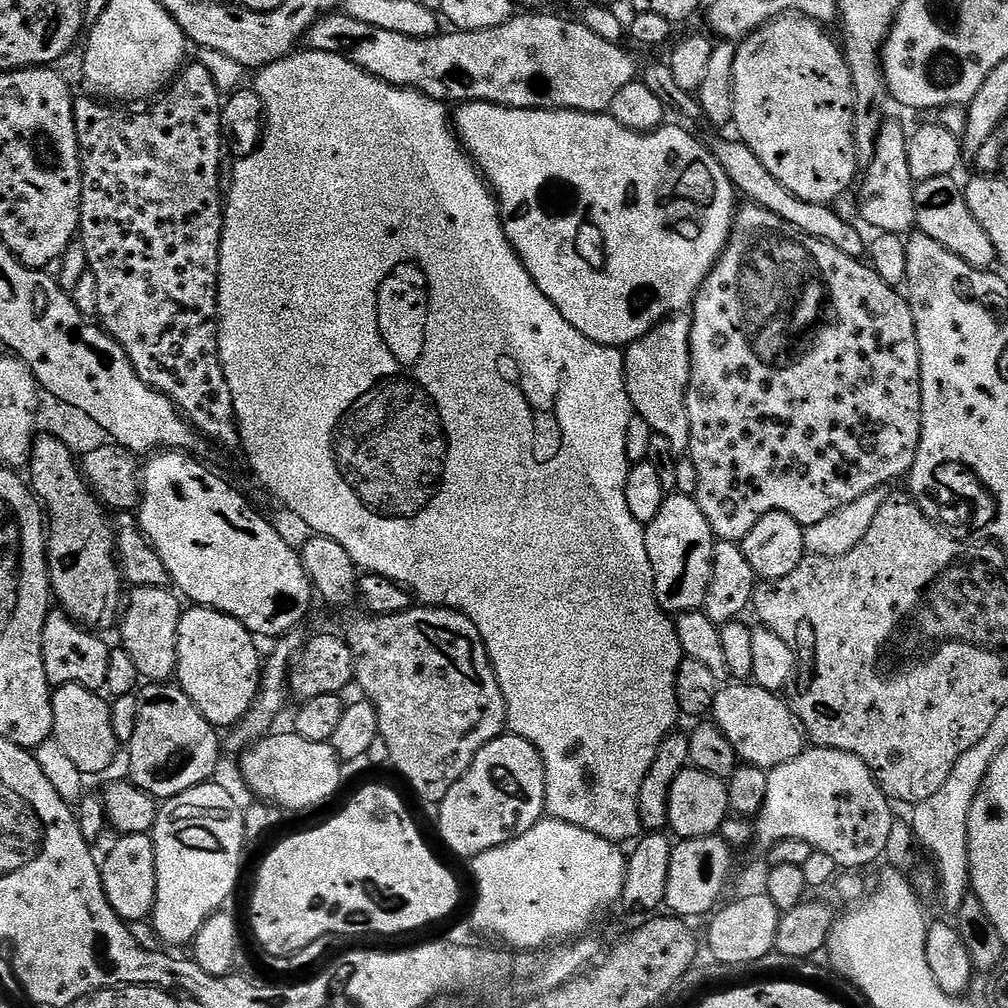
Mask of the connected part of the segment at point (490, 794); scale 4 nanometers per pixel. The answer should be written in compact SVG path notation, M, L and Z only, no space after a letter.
M499 736L476 752L466 774L450 786L450 794L438 806L440 836L456 856L481 856L533 828L545 815L545 798L544 763L538 750L526 738Z

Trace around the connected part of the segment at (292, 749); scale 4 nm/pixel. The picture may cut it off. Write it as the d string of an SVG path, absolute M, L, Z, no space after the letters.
M295 731L269 734L262 740L257 740L251 748L247 749L239 757L240 776L244 784L253 792L254 797L270 805L275 805L285 813L304 812L307 808L316 808L324 804L340 788L340 767L342 762L333 750L331 743L319 744L318 742L306 742L306 738L296 735Z

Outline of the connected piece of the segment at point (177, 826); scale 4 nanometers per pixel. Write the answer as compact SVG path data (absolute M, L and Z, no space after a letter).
M217 782L199 784L174 798L163 801L156 814L156 824L150 833L156 855L156 901L152 907L150 925L168 944L191 945L198 930L215 912L221 911L240 880L240 859L244 856L244 822L241 806Z

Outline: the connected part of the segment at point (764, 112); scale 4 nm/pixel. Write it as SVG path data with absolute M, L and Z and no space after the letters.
M795 14L778 16L770 23L763 24L757 32L751 32L749 36L745 36L743 40L739 41L736 57L734 58L732 89L734 90L734 128L740 131L737 132L739 139L743 140L747 148L754 150L754 154L760 159L762 166L766 166L766 170L770 170L770 174L774 174L774 178L778 178L778 182L782 186L786 186L786 190L790 190L790 194L794 194L806 202L831 205L836 202L832 200L838 199L851 186L852 179L854 179L854 184L858 176L858 157L854 134L852 133L854 130L854 114L856 113L856 95L852 85L852 75L848 69L848 63L841 45L837 41L835 44L824 32L827 31L816 21L809 20L807 16L797 16Z

